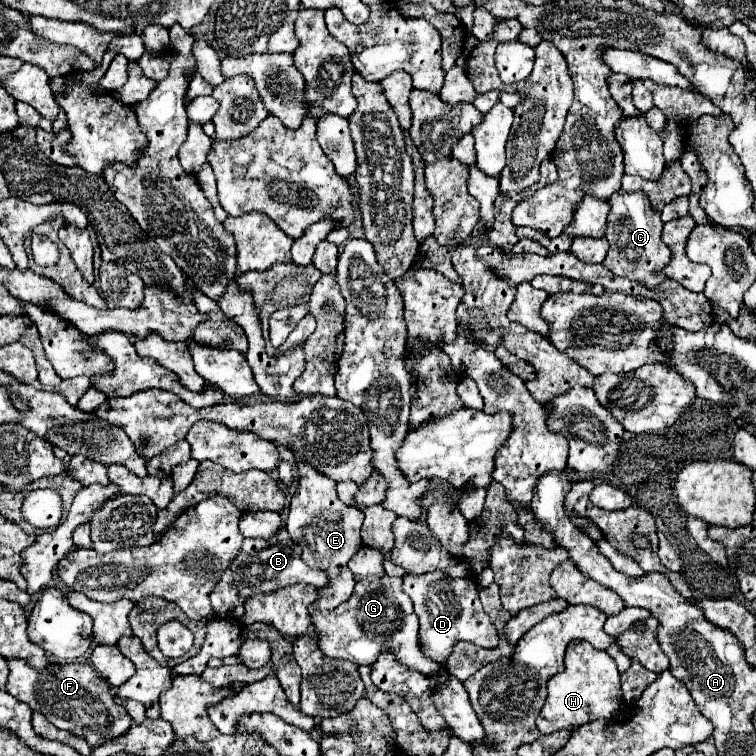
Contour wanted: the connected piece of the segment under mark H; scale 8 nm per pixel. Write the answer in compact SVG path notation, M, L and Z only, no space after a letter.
M577 642L567 648L565 670L547 682L547 692L547 702L537 716L537 728L541 734L575 728L599 718L611 718L623 702L615 660L607 652L597 650L585 642Z

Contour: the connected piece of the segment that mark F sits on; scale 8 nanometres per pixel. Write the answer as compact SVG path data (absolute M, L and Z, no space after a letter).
M7 660L9 680L7 692L17 700L41 712L53 726L85 738L91 746L105 744L125 734L131 718L123 706L115 704L111 686L101 678L91 664L51 664L45 672L37 672L25 660Z

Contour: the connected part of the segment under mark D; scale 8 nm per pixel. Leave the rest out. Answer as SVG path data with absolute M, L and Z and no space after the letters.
M441 570L421 576L407 574L403 578L403 590L413 600L415 612L419 616L419 642L427 658L435 662L445 662L453 646L461 640L468 640L482 648L497 648L499 634L493 628L491 618L485 614L479 602L477 584L471 578L451 578Z

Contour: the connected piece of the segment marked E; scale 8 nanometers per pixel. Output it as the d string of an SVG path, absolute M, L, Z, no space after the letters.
M295 452L295 462L299 468L299 488L289 506L287 530L289 536L303 548L303 560L307 564L327 564L327 574L331 578L331 584L319 590L321 598L313 606L333 610L353 594L355 580L353 574L349 572L347 562L359 552L363 544L359 532L365 514L357 508L349 508L347 504L343 504L337 498L335 482L317 472L313 466L305 464L305 460L297 460L297 452Z

